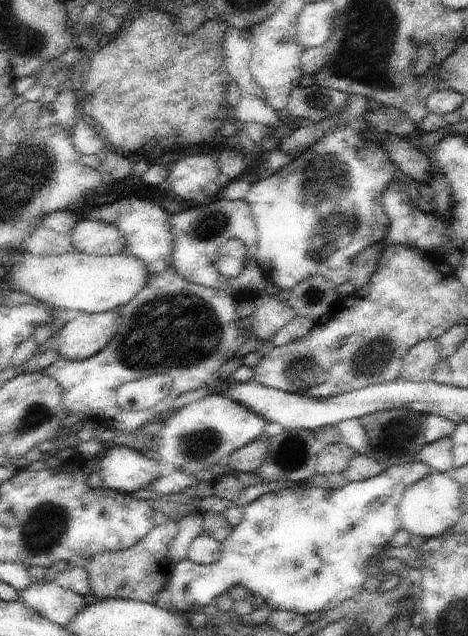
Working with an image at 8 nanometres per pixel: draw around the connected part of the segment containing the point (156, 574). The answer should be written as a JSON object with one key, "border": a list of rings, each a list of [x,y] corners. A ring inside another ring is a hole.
{"border":[[[168,520],[153,529],[140,542],[127,549],[103,552],[91,558],[86,569],[90,576],[92,593],[100,599],[134,599],[155,605],[158,595],[168,587],[175,563],[168,558],[174,538],[179,533],[180,520]]]}

